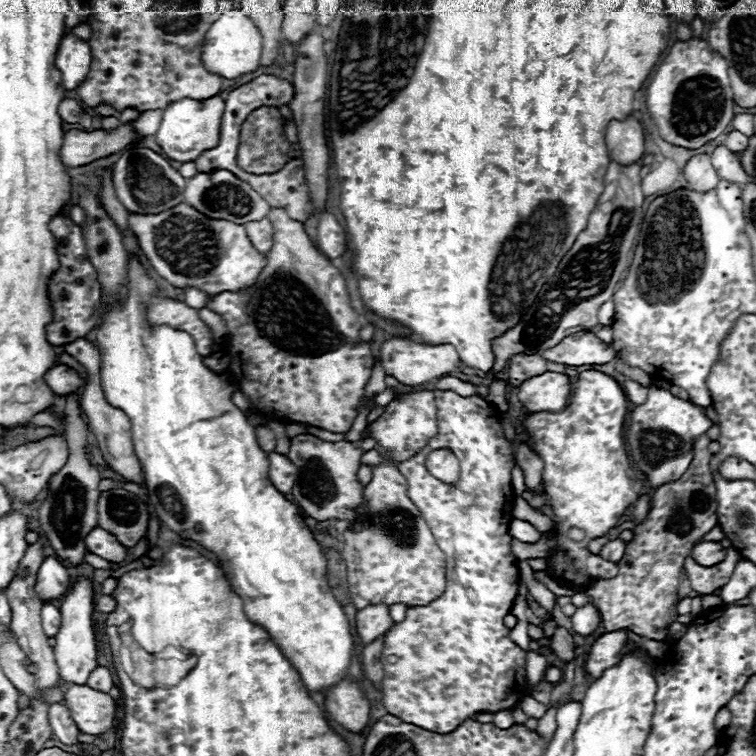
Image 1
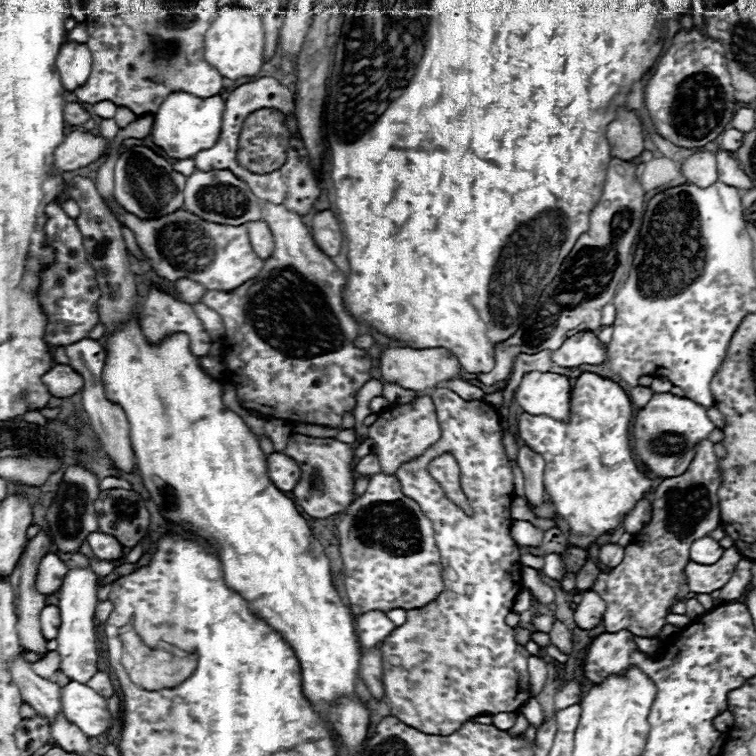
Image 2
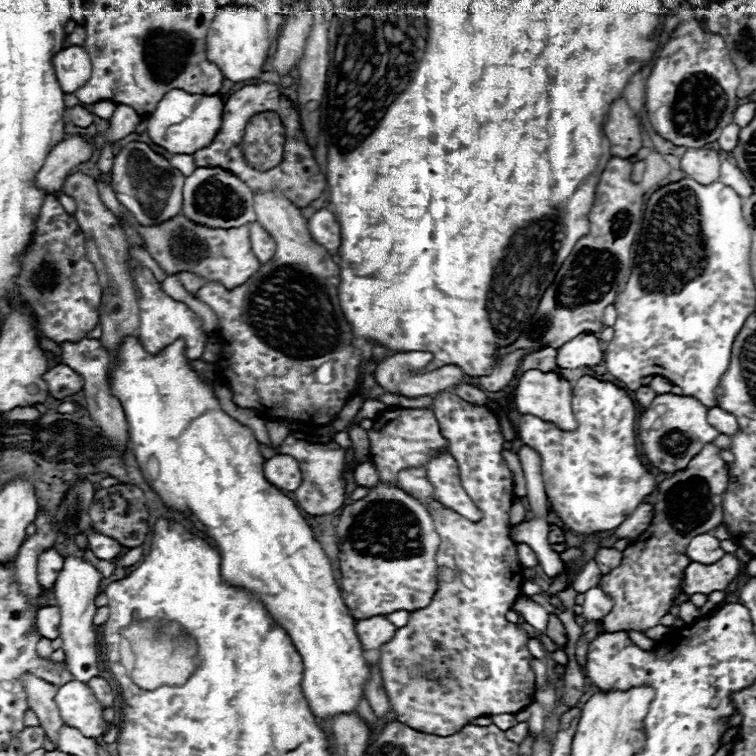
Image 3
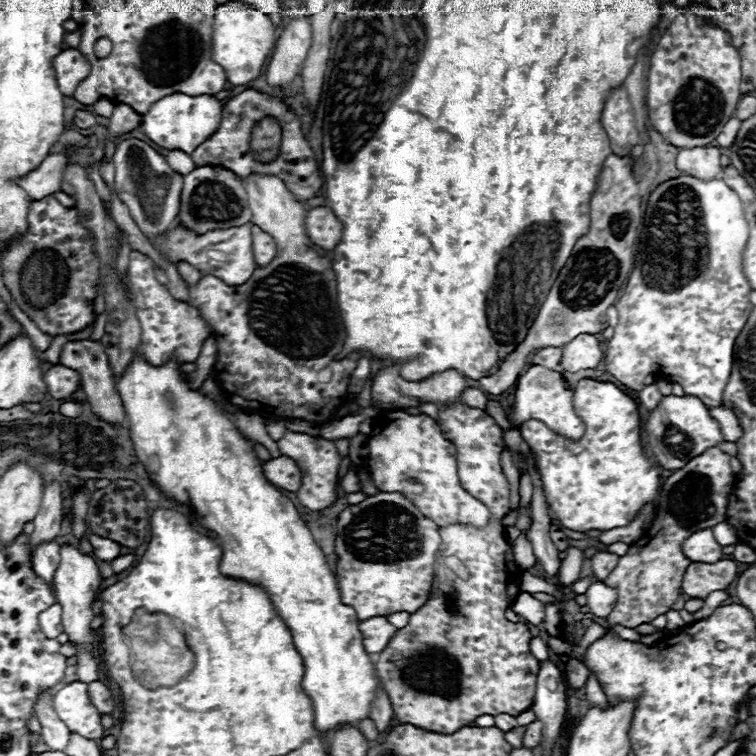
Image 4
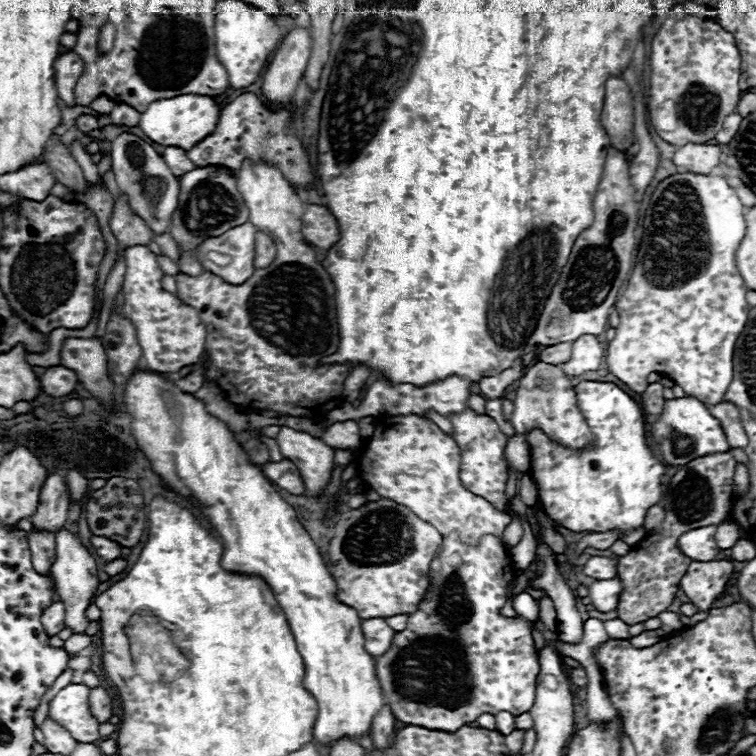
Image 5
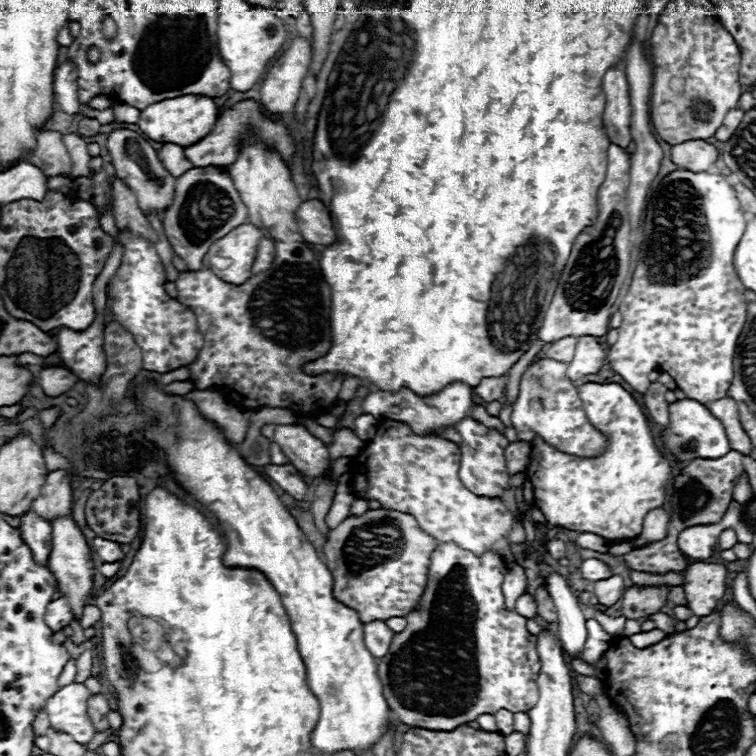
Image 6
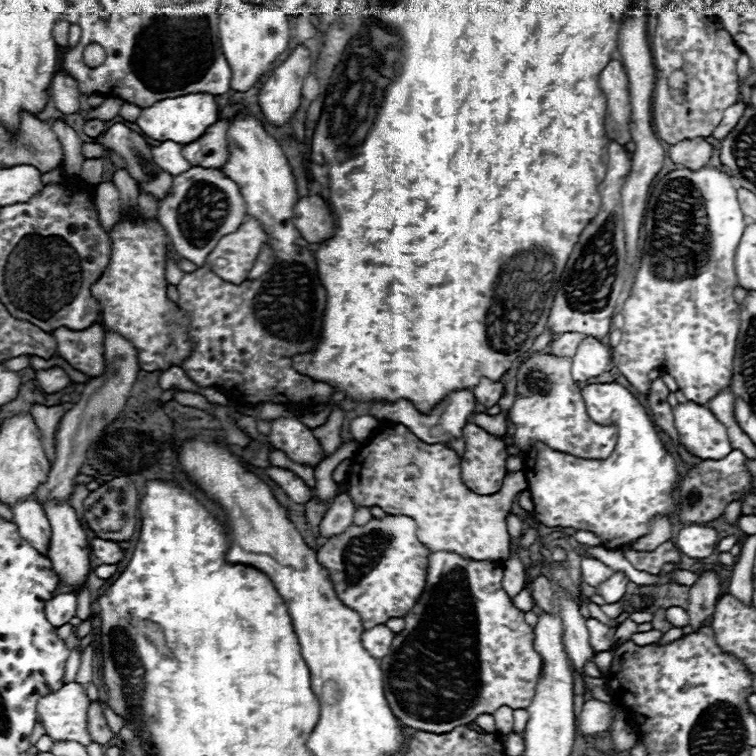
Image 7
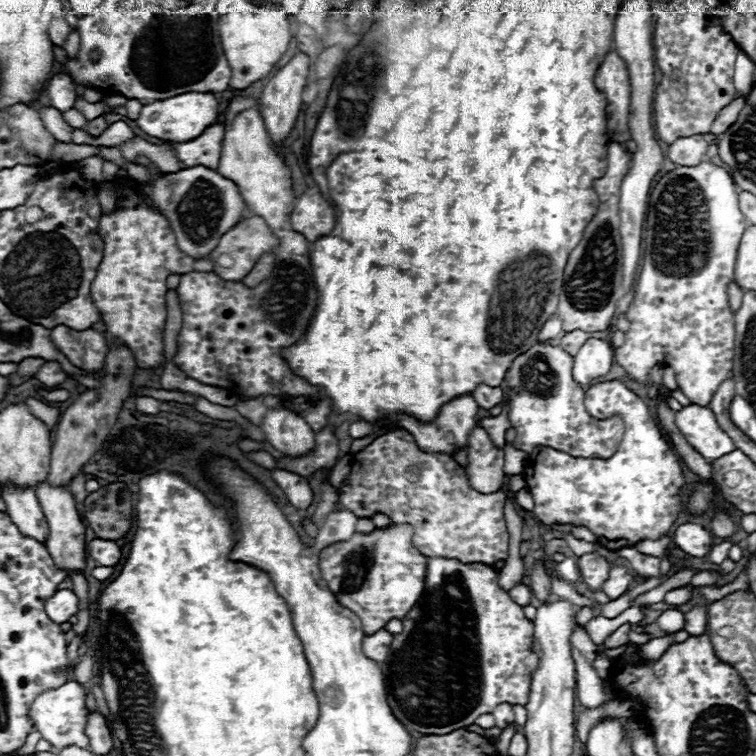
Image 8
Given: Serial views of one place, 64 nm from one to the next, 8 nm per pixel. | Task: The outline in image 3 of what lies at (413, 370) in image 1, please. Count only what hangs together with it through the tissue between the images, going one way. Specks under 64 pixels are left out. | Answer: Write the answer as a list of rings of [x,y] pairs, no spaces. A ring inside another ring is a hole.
[[[402,352],[402,354],[394,354],[394,356],[386,358],[382,364],[378,364],[378,368],[374,372],[376,384],[386,394],[400,394],[400,396],[406,396],[406,398],[434,396],[434,394],[452,390],[452,388],[456,388],[456,386],[462,384],[464,372],[458,366],[452,366],[452,364],[442,366],[442,368],[436,368],[432,372],[424,372],[424,374],[410,374],[410,370],[418,370],[418,368],[426,366],[430,360],[432,360],[432,354],[430,352]]]

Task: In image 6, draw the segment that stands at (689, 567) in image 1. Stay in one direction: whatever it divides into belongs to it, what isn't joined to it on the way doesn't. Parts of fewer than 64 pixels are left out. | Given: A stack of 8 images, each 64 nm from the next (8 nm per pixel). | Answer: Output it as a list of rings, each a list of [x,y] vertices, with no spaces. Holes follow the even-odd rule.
[[[692,564],[686,570],[684,592],[692,616],[708,616],[716,612],[720,598],[726,590],[726,568],[724,564]]]

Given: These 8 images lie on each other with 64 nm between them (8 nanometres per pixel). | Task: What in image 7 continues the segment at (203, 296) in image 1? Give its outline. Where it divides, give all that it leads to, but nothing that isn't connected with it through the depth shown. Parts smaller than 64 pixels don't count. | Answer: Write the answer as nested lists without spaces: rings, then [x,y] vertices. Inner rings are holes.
[[[192,166],[190,170],[172,176],[170,192],[158,202],[158,220],[174,242],[176,252],[202,266],[218,240],[234,232],[246,218],[246,202],[238,186],[220,170]]]

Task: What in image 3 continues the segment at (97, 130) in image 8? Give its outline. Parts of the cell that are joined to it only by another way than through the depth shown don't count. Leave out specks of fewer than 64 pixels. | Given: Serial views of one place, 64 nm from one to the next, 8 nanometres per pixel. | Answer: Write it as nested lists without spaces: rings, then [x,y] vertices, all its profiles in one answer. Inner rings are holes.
[[[76,106],[70,114],[68,114],[68,120],[74,124],[74,126],[80,126],[80,128],[86,128],[94,122],[94,114],[90,114],[88,110],[84,110],[82,106]]]

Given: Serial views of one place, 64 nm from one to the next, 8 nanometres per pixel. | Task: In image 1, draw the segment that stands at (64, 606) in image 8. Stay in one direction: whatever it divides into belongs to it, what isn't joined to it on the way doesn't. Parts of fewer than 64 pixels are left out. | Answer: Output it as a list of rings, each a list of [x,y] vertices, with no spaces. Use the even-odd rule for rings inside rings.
[[[44,604],[40,618],[42,618],[42,628],[44,628],[46,636],[48,638],[56,636],[58,634],[58,628],[60,628],[60,610],[58,610],[58,606]]]

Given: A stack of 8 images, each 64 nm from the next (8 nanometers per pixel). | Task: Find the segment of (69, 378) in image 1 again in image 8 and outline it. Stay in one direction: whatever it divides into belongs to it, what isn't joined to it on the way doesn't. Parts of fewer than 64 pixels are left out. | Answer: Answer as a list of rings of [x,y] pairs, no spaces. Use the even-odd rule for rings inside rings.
[[[46,360],[40,370],[36,372],[36,378],[46,386],[46,388],[56,388],[66,380],[66,374],[62,372],[60,364],[56,360]]]

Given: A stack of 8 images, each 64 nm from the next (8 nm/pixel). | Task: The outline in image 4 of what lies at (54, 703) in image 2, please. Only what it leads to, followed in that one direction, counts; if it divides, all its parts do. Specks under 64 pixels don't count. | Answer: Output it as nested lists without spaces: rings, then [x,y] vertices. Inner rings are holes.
[[[44,692],[38,700],[38,704],[34,706],[34,714],[42,724],[42,740],[50,750],[60,750],[64,752],[64,748],[68,746],[68,738],[70,738],[70,730],[66,728],[66,724],[62,724],[62,720],[58,720],[54,708],[52,708],[52,698]]]

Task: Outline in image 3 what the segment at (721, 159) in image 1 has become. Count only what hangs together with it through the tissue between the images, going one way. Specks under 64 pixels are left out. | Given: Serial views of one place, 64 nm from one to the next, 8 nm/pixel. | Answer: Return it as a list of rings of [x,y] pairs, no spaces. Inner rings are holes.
[[[722,160],[722,164],[720,164],[720,178],[718,180],[724,182],[726,186],[734,188],[740,198],[748,198],[750,194],[754,194],[754,190],[750,186],[750,182],[746,180],[746,176],[730,160]]]

